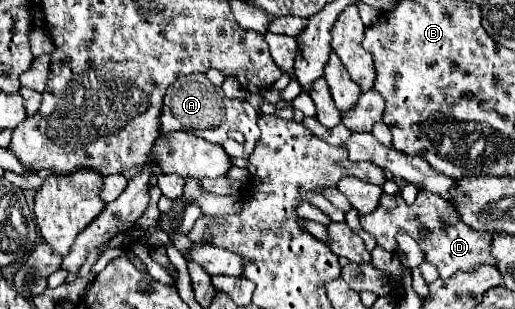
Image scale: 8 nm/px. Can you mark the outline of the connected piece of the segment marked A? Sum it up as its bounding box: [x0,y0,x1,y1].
[161,75,259,159]

